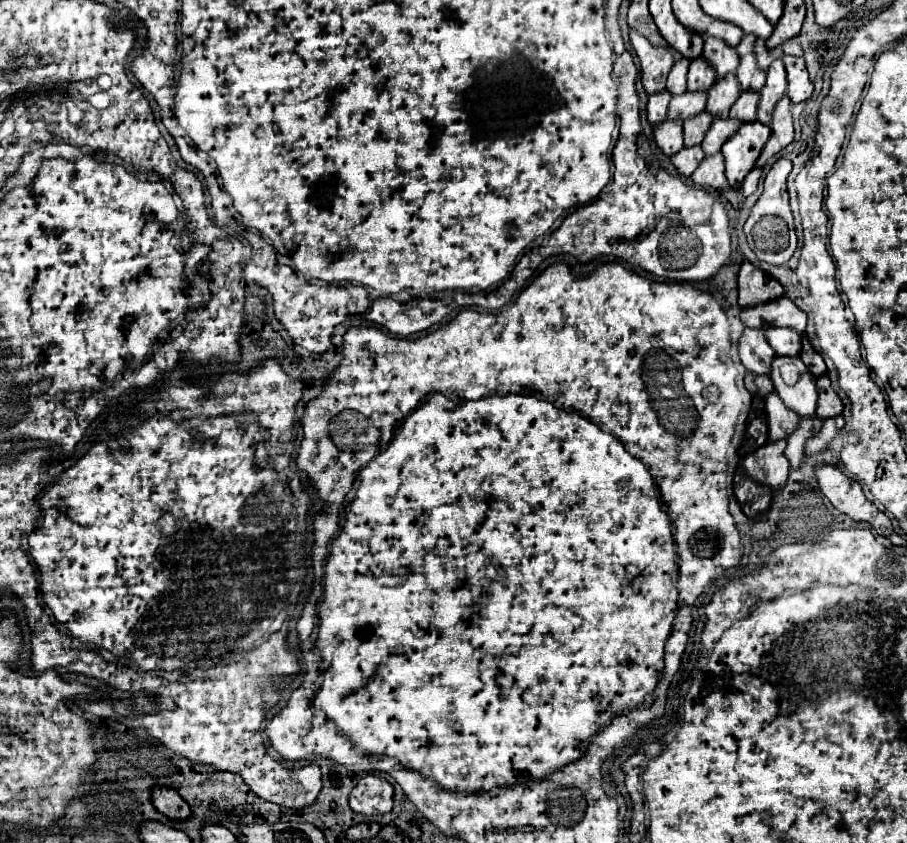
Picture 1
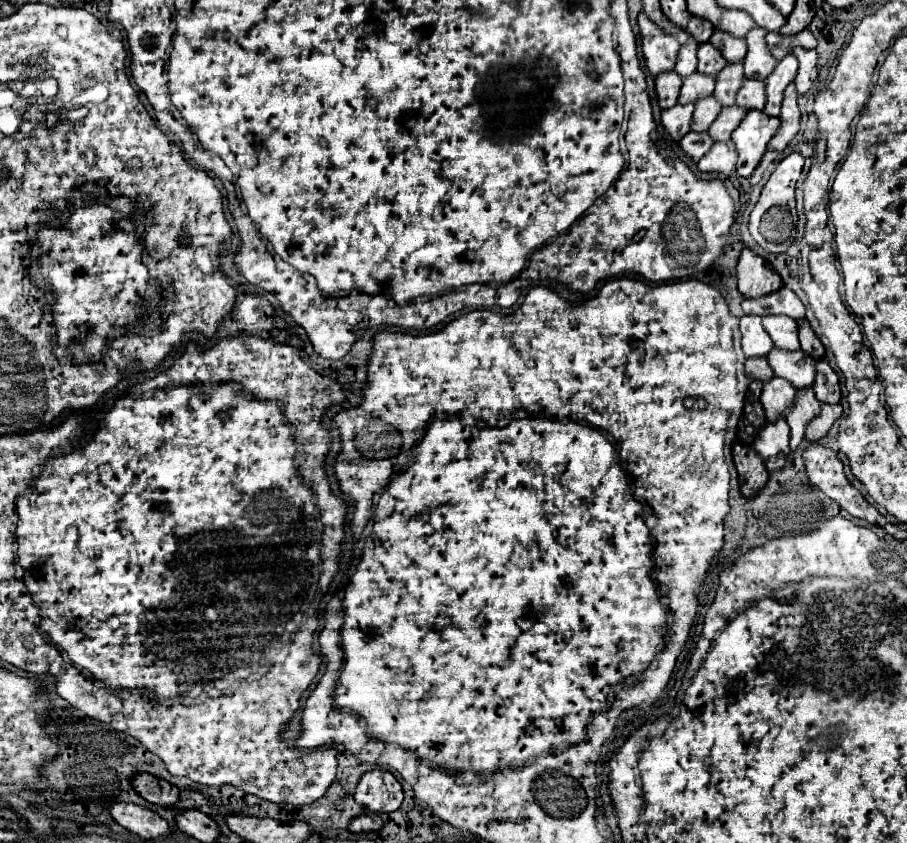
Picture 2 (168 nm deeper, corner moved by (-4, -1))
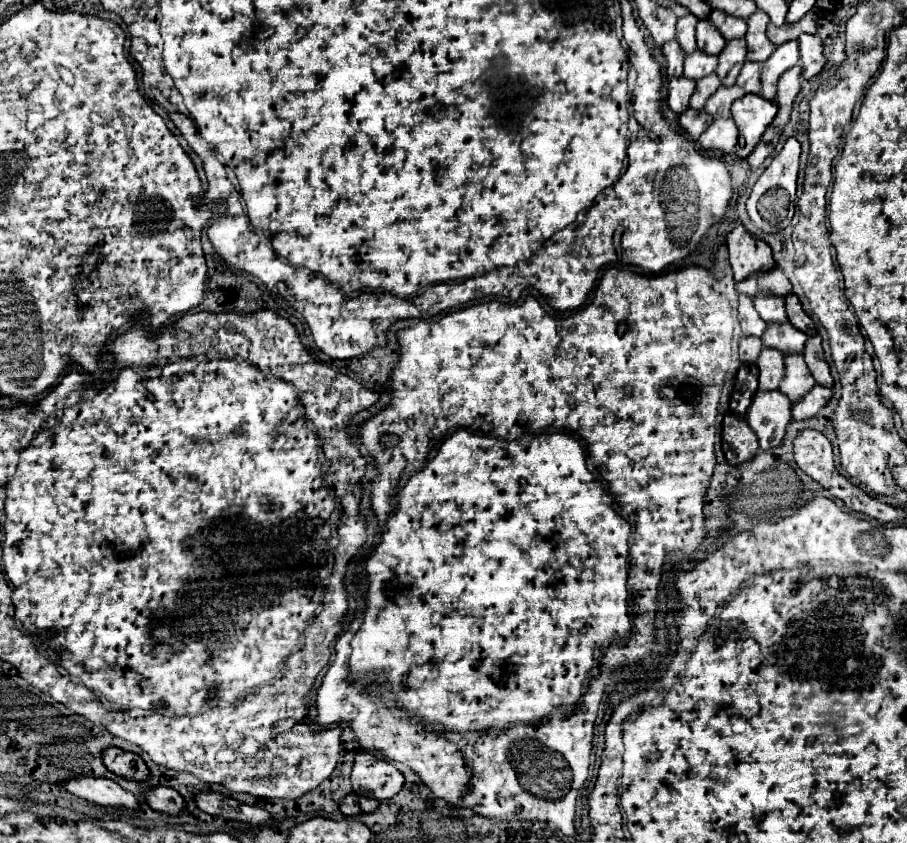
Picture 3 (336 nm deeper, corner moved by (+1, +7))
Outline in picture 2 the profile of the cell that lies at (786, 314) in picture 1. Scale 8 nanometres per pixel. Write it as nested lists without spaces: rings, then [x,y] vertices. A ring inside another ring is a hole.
[[[783,286],[781,290],[761,296],[761,298],[751,298],[751,300],[743,300],[741,308],[745,314],[781,314],[781,316],[789,316],[793,320],[801,320],[805,318],[805,306],[801,304],[801,300],[797,298],[797,294],[793,290],[789,290],[787,286]]]

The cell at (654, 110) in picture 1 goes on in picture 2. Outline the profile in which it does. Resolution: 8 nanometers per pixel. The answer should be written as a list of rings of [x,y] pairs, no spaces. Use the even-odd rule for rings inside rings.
[[[663,72],[655,80],[655,90],[661,110],[673,108],[677,104],[677,96],[681,90],[681,78],[675,72]]]

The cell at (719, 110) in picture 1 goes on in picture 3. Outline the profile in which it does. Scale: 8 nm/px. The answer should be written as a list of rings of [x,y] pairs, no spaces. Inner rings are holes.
[[[744,38],[740,40],[730,40],[724,50],[718,54],[720,62],[718,62],[718,68],[716,68],[716,74],[720,76],[722,84],[724,86],[732,86],[736,84],[736,78],[746,62],[746,44],[744,44]]]

